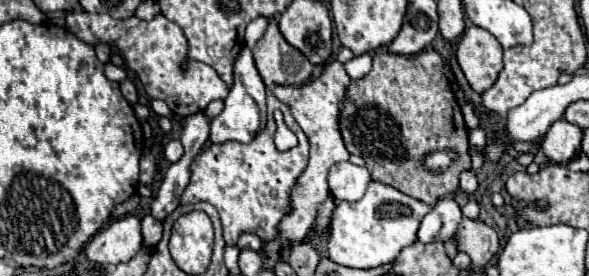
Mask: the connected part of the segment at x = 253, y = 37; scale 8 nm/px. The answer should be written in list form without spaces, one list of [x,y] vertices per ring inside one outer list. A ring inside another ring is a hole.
[[[257,17],[257,19],[253,19],[249,25],[247,25],[247,31],[245,31],[245,41],[247,41],[247,47],[253,47],[259,39],[261,39],[261,35],[263,35],[263,31],[267,29],[267,19],[265,17]]]

